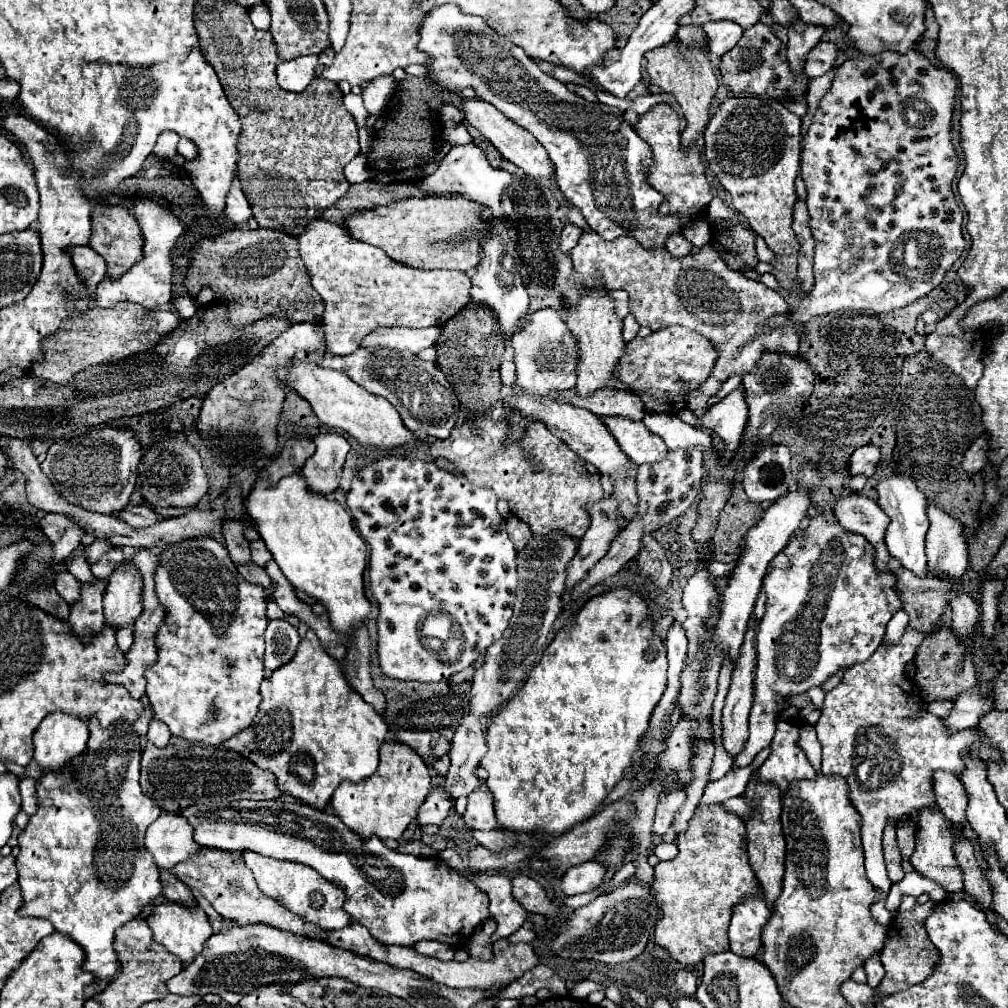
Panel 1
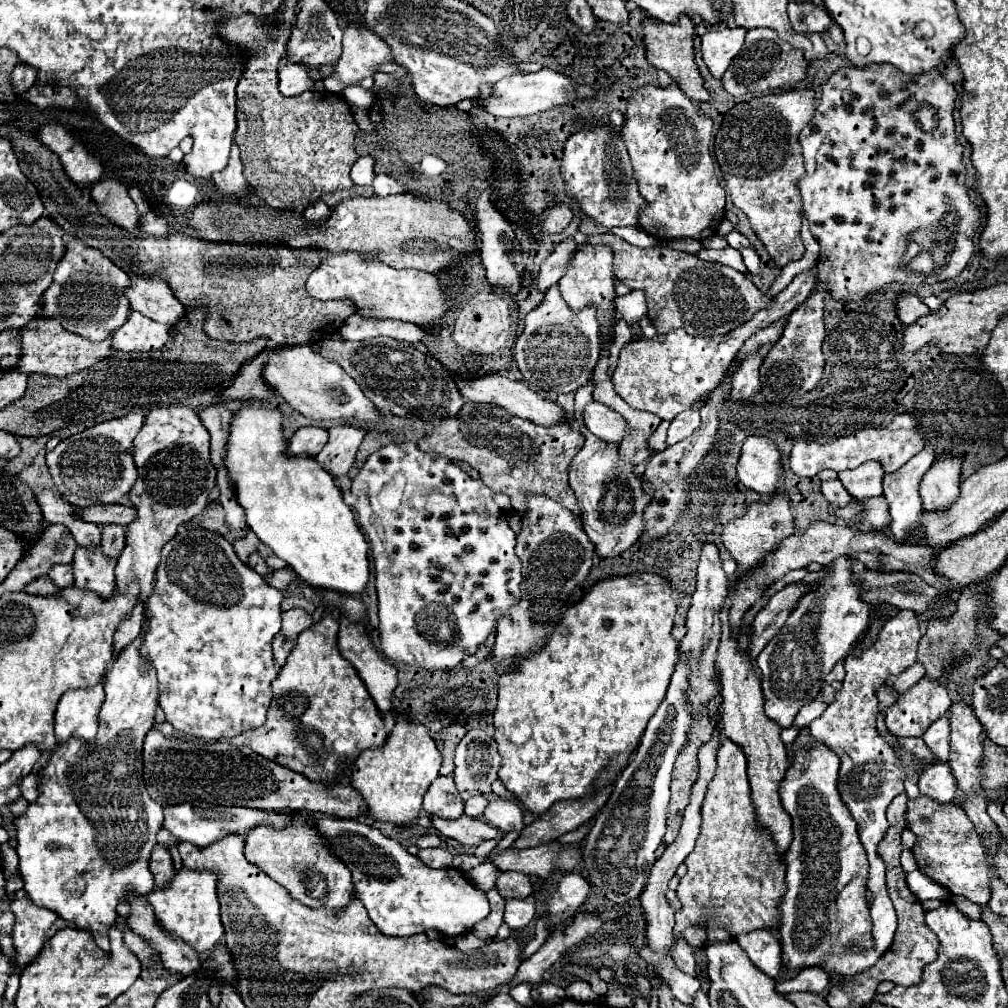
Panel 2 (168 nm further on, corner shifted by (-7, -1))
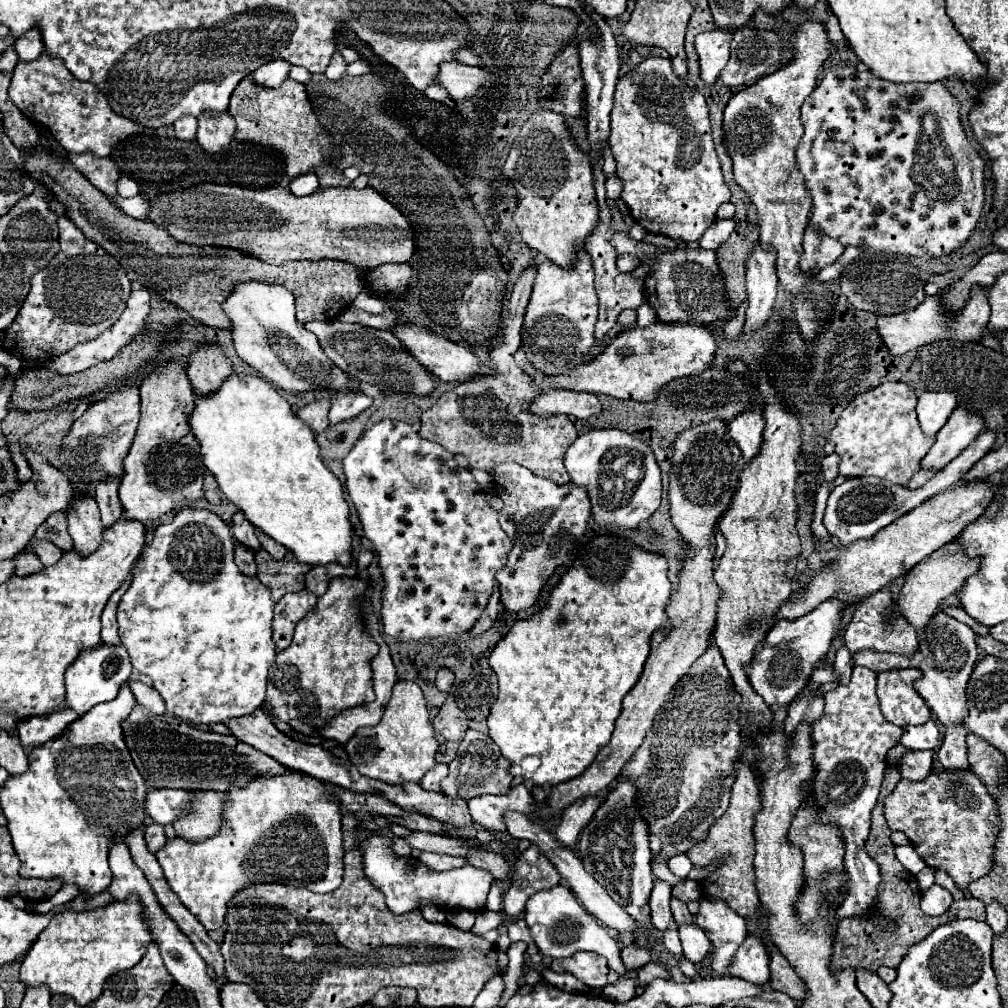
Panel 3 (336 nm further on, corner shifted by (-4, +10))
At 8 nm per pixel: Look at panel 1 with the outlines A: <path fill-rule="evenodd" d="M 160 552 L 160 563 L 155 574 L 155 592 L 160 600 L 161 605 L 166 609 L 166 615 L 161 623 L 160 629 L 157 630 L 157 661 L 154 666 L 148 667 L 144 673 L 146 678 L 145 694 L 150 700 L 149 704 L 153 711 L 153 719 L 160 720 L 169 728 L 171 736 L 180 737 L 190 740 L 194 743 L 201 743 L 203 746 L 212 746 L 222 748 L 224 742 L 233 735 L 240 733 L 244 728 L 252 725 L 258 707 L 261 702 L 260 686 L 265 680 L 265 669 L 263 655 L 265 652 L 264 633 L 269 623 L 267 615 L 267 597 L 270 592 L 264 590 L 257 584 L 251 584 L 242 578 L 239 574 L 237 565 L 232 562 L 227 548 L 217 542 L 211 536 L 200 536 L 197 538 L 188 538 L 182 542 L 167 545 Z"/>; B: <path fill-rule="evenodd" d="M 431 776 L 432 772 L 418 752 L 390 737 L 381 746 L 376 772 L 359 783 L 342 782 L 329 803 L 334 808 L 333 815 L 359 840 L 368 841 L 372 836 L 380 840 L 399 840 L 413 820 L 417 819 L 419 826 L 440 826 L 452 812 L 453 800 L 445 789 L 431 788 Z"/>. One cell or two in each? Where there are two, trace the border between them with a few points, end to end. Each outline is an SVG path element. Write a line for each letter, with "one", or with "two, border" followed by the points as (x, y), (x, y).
A: one
B: two, border (432, 789), (417, 809), (417, 818)

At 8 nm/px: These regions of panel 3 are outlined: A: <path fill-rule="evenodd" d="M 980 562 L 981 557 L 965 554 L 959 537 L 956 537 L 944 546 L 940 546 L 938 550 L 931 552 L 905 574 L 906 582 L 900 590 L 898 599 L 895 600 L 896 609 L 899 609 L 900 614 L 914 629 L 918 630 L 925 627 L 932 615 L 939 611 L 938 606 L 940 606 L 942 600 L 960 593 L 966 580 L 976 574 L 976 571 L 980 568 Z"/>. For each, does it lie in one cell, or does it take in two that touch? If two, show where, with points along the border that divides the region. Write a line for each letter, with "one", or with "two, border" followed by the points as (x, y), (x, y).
A: one

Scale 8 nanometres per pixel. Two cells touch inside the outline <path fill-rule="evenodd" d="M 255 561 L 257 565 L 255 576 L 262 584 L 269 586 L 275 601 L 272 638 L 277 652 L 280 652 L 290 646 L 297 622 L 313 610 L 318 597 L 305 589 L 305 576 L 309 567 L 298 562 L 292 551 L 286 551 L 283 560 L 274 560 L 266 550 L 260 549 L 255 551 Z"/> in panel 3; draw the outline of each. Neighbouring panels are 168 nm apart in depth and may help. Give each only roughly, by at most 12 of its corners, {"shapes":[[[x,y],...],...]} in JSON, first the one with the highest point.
{"shapes":[[[255,551],[256,577],[272,591],[275,603],[305,590],[309,567],[292,551],[274,560]],[[305,589],[275,603],[272,638],[277,652],[290,646],[297,622],[318,597]]]}

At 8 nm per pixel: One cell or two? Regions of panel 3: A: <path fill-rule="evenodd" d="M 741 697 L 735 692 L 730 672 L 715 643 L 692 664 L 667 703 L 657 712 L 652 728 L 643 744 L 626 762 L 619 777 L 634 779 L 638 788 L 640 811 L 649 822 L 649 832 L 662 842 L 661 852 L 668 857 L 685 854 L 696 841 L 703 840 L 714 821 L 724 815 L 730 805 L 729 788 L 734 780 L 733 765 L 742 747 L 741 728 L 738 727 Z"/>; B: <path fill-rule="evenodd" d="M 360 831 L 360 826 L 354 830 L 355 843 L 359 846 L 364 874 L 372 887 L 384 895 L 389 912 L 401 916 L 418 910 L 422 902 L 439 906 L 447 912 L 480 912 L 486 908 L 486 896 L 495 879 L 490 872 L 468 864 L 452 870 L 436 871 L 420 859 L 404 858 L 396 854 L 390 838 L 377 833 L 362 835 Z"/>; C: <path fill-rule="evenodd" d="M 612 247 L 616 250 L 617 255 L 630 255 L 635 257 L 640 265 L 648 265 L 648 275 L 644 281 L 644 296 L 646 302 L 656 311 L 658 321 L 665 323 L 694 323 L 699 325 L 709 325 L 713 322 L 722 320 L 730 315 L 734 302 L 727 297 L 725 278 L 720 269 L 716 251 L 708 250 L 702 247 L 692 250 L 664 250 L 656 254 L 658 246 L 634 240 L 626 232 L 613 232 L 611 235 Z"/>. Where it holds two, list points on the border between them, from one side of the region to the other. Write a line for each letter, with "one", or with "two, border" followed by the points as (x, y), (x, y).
A: one
B: one
C: one

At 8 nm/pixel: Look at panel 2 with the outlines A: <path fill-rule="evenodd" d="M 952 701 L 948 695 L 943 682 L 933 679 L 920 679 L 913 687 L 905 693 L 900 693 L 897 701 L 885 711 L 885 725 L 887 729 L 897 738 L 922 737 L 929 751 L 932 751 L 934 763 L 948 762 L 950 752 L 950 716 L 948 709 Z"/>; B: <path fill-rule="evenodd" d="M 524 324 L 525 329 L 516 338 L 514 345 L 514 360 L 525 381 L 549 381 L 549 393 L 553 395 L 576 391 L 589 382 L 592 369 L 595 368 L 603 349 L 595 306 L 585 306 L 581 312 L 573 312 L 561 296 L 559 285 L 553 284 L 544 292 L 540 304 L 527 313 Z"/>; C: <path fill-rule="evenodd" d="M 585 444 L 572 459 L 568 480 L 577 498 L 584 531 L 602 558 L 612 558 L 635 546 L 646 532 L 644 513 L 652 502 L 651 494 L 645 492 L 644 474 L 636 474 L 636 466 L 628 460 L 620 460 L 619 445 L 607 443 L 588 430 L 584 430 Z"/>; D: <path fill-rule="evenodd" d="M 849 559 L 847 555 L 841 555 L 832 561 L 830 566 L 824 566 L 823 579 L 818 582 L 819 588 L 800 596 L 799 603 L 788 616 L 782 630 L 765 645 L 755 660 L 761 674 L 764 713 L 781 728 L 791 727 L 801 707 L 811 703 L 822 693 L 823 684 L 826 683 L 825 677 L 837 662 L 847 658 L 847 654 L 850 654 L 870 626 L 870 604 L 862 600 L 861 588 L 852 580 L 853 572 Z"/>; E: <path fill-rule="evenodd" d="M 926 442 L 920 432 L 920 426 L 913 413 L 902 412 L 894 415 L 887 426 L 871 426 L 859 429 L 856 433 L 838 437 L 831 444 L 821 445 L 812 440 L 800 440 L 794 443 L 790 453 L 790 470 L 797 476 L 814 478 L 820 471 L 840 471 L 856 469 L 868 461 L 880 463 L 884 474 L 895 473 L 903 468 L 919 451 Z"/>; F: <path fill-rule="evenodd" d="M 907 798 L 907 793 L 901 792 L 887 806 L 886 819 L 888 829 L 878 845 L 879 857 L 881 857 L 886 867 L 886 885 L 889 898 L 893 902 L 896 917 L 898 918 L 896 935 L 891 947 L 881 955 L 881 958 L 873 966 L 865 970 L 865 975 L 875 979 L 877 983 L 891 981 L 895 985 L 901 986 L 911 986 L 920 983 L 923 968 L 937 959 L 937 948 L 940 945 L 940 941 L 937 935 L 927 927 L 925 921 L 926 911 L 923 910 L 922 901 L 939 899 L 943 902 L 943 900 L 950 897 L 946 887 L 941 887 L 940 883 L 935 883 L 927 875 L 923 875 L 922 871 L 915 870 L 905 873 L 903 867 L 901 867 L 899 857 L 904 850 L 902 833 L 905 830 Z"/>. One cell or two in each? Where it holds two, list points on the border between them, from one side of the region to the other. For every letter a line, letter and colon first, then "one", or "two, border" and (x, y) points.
A: two, border (947, 714), (937, 718), (922, 736)
B: one
C: one
D: one
E: one
F: two, border (907, 873), (905, 875), (906, 884), (921, 902)

